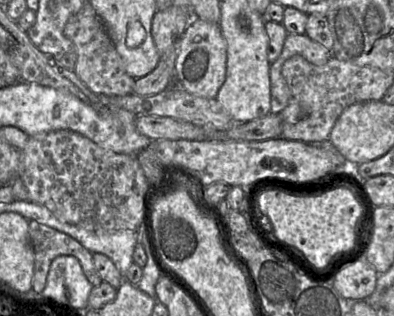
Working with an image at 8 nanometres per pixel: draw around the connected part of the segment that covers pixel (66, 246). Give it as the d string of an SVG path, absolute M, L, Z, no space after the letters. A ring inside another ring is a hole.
M34 220L29 221L29 235L34 251L34 274L32 278L32 290L34 292L43 291L50 265L60 255L76 257L90 284L93 287L101 284L102 279L93 263L93 253L77 240Z

